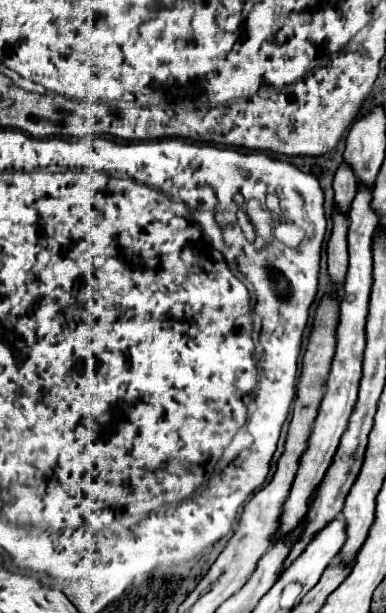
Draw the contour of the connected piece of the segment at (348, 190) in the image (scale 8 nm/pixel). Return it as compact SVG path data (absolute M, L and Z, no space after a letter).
M341 164L341 168L337 170L333 190L335 190L335 204L341 202L341 206L345 206L345 214L349 214L349 202L353 202L353 194L357 194L357 180L347 164Z

